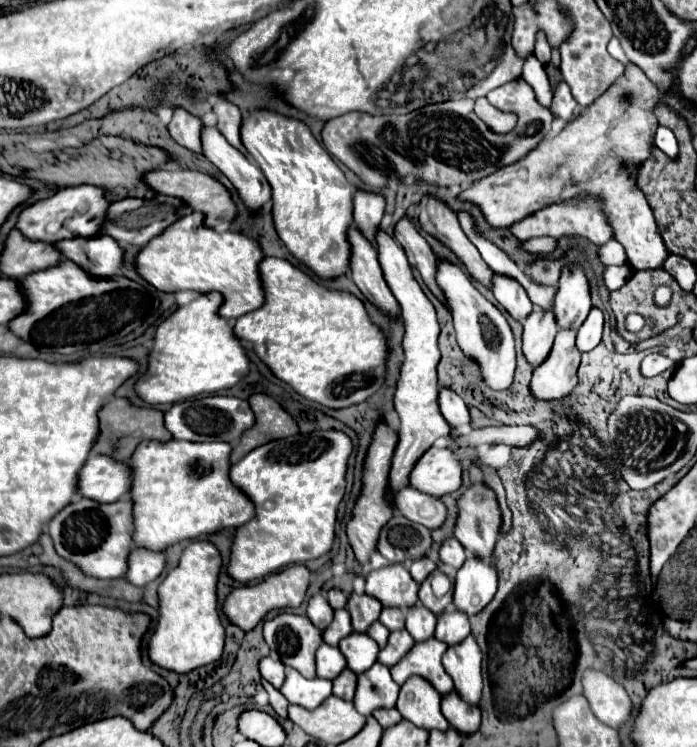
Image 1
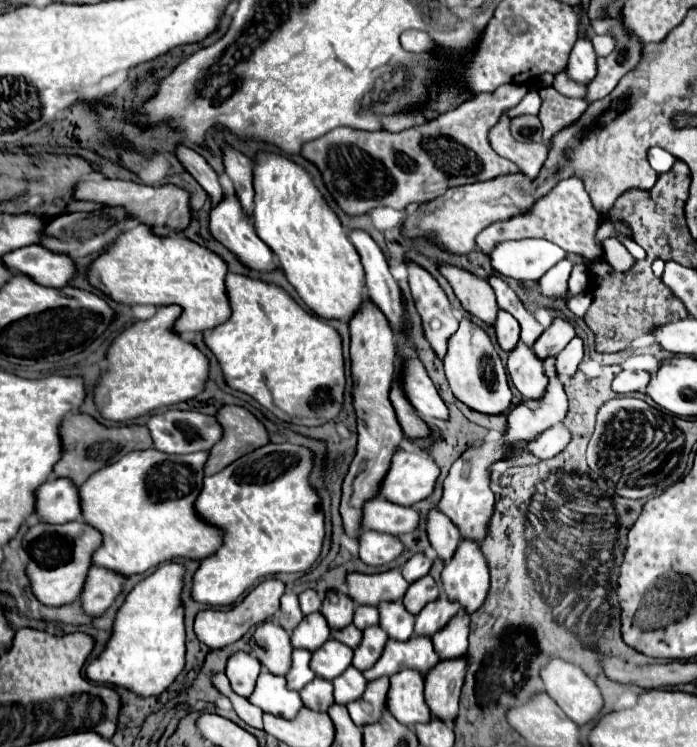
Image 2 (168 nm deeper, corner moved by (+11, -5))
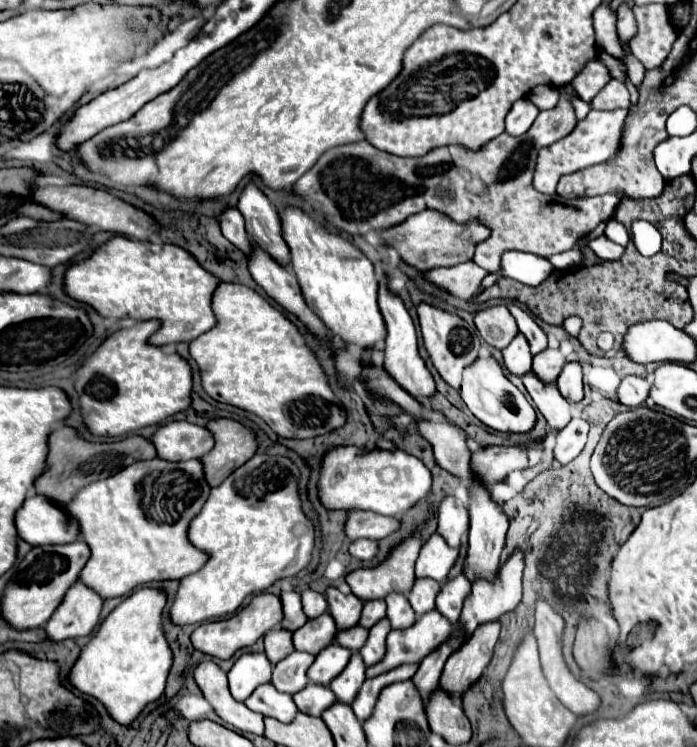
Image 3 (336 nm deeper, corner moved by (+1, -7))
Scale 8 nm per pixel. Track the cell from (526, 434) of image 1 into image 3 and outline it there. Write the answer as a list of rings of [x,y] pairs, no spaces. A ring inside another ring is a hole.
[[[574,417],[558,435],[556,435],[556,447],[554,455],[556,459],[566,465],[574,457],[580,455],[580,451],[586,445],[586,435],[588,435],[588,423],[580,417]]]

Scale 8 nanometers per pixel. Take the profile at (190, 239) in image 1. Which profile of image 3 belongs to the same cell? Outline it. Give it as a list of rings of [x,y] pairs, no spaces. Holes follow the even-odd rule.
[[[116,235],[100,245],[90,257],[70,263],[64,273],[64,293],[84,305],[90,305],[102,317],[158,319],[160,329],[148,339],[150,345],[190,343],[214,327],[210,309],[218,279],[204,271],[184,249],[166,243],[148,243]]]

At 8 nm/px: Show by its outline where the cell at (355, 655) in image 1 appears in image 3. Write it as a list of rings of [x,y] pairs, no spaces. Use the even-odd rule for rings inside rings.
[[[332,643],[330,647],[326,647],[324,651],[320,651],[316,655],[316,661],[310,665],[308,669],[308,679],[310,683],[316,685],[328,685],[334,677],[338,677],[344,667],[350,661],[350,651],[344,647],[338,647],[336,643]]]

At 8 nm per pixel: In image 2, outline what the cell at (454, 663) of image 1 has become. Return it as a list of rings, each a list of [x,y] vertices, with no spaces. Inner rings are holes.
[[[460,613],[440,633],[436,633],[432,637],[432,643],[434,643],[434,649],[440,657],[440,661],[462,659],[466,655],[466,649],[468,649],[468,623],[470,623],[470,617],[466,613]]]

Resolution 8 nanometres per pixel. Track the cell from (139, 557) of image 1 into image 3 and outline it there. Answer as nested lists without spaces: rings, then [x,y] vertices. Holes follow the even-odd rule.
[[[80,581],[66,591],[62,603],[54,611],[52,619],[44,625],[46,639],[58,643],[72,637],[86,637],[98,625],[102,609],[102,597]]]

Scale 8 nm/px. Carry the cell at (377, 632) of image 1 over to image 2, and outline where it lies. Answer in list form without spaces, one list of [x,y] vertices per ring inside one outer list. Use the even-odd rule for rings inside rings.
[[[348,625],[348,627],[340,629],[340,631],[332,631],[332,637],[342,641],[344,645],[356,649],[360,645],[360,641],[362,641],[362,631],[356,629],[356,625]]]

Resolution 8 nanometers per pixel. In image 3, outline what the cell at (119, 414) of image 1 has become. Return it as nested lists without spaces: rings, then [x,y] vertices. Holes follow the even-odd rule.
[[[60,425],[56,427],[48,437],[48,457],[46,457],[46,471],[36,479],[34,487],[38,495],[48,497],[50,501],[58,503],[60,507],[70,503],[70,499],[86,485],[108,479],[110,475],[116,475],[118,471],[126,469],[128,465],[142,461],[142,459],[154,459],[156,451],[150,441],[144,437],[132,435],[116,443],[88,443],[76,435],[74,429]]]

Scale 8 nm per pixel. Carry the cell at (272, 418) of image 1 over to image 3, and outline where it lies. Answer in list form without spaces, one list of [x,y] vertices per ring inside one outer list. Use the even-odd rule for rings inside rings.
[[[212,419],[206,429],[214,435],[214,449],[200,461],[206,483],[218,487],[232,471],[254,457],[258,445],[254,433],[232,419]]]

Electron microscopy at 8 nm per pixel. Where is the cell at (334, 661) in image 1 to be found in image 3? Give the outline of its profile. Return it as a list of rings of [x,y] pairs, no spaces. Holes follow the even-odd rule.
[[[292,651],[286,659],[282,659],[282,663],[278,663],[274,667],[270,683],[278,691],[294,695],[296,691],[300,691],[308,685],[306,671],[312,665],[312,661],[314,661],[314,655],[302,653],[302,651]]]

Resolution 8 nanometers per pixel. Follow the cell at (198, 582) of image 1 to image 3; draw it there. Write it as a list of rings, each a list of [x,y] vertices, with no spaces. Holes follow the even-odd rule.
[[[140,589],[124,599],[100,623],[96,635],[82,647],[80,657],[68,673],[70,685],[98,699],[120,725],[130,725],[150,701],[156,701],[164,693],[172,665],[172,651],[162,633],[164,605],[166,595],[160,589]]]

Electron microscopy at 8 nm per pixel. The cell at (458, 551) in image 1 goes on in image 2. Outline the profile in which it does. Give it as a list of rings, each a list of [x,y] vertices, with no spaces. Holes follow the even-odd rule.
[[[432,509],[428,513],[428,539],[430,539],[430,545],[434,547],[434,551],[438,553],[438,559],[450,561],[460,543],[460,533],[448,521],[446,515]]]

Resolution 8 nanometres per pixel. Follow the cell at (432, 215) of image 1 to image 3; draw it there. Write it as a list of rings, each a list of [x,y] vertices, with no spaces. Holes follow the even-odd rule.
[[[498,305],[498,307],[488,307],[488,309],[482,309],[474,315],[474,323],[476,323],[476,329],[480,333],[480,337],[496,347],[496,349],[504,349],[510,345],[510,341],[518,335],[518,327],[516,327],[516,321],[514,317],[510,315],[510,311],[504,307],[504,305]]]

